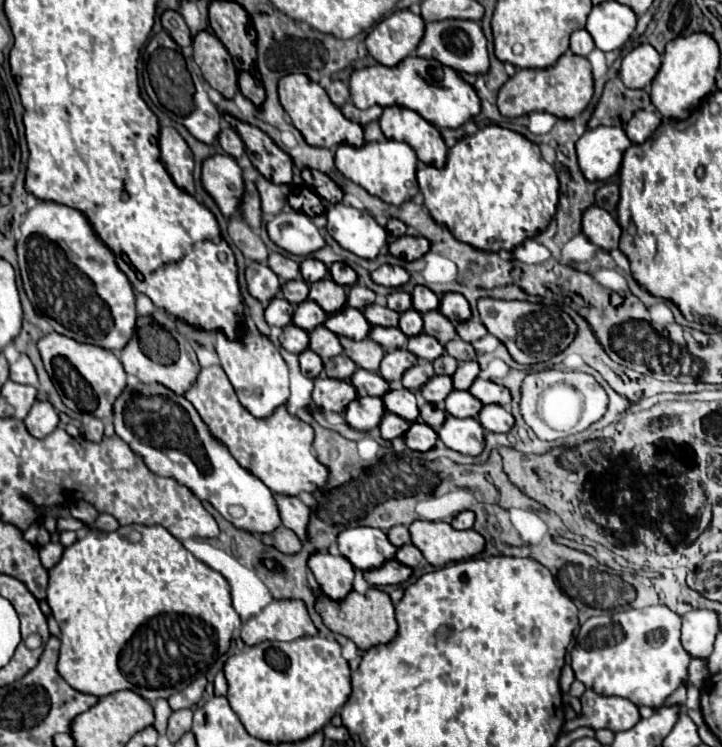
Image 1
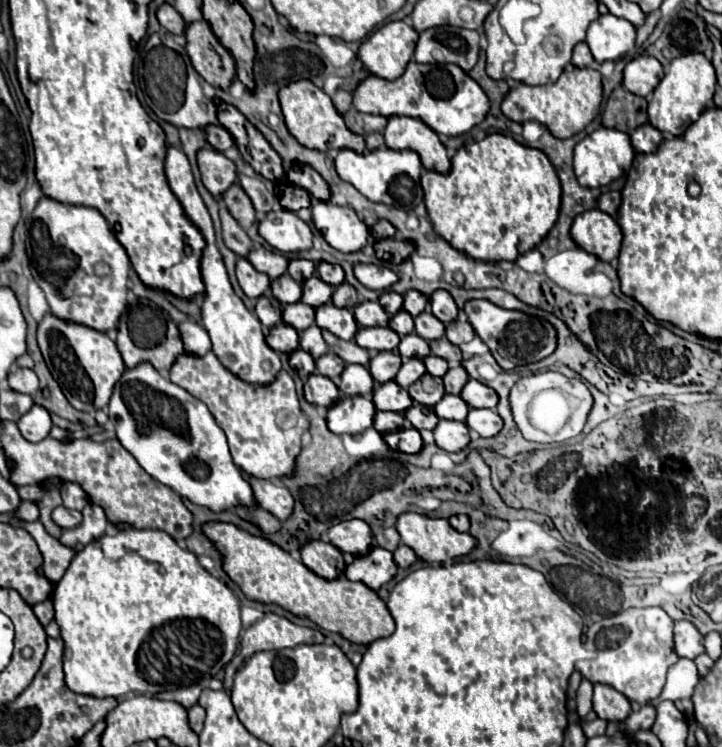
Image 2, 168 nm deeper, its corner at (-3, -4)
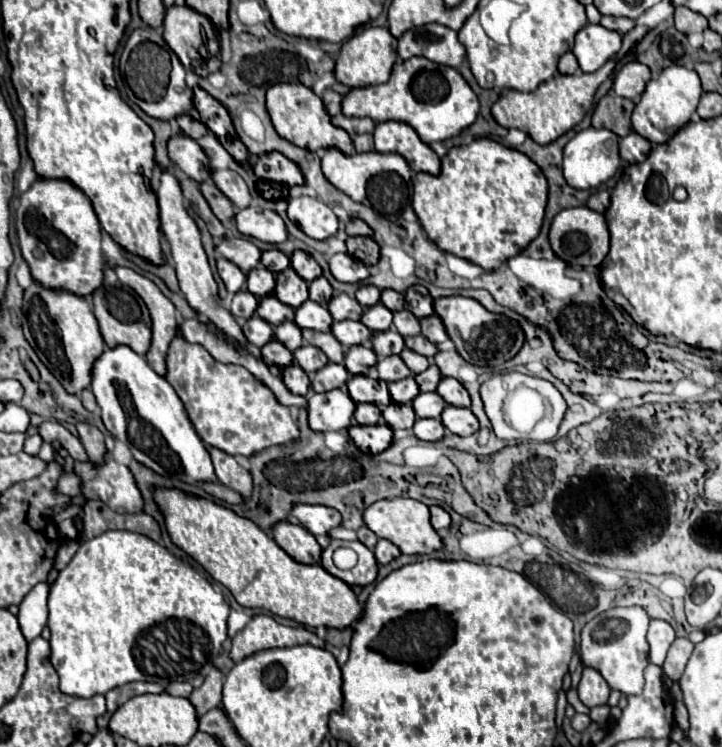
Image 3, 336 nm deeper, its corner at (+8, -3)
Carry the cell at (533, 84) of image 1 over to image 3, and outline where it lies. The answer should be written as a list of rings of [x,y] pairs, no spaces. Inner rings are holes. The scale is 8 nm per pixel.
[[[611,59],[595,73],[577,71],[573,75],[557,75],[557,77],[541,83],[531,93],[521,93],[521,91],[509,89],[493,105],[491,115],[501,127],[521,129],[539,145],[547,145],[549,141],[555,141],[557,137],[567,133],[571,127],[575,127],[585,117],[585,113],[593,107],[593,97],[595,97],[597,87],[615,71],[615,67],[617,67],[617,59]]]

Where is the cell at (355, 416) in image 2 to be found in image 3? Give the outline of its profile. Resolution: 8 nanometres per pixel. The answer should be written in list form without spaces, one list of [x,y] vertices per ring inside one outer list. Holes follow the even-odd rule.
[[[341,389],[309,397],[309,425],[315,431],[345,431],[351,425],[353,411],[353,399]]]

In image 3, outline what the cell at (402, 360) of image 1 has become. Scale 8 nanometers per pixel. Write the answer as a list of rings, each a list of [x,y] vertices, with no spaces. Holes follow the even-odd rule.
[[[353,345],[345,351],[343,365],[353,375],[365,375],[375,363],[377,363],[377,357],[369,345]]]

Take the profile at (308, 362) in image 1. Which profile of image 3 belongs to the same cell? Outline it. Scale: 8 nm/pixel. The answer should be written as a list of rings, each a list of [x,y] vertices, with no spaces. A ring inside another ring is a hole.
[[[269,341],[267,345],[263,345],[261,355],[267,365],[277,365],[277,367],[287,367],[293,361],[293,353],[279,341]]]

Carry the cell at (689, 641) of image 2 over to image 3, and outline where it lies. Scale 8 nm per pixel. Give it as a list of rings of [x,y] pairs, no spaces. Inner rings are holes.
[[[653,619],[649,625],[649,661],[655,665],[663,665],[665,655],[675,641],[675,631],[667,621]]]

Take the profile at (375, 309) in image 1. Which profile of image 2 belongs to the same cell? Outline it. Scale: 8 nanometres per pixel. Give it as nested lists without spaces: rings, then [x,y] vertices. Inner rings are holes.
[[[360,302],[354,308],[354,318],[360,326],[388,326],[388,314],[378,302]]]

